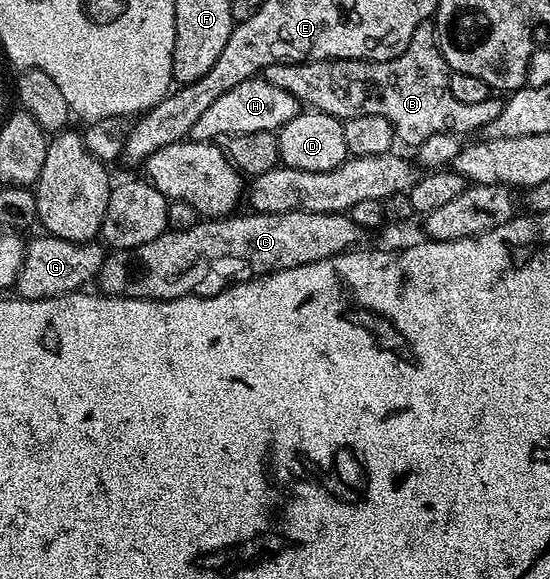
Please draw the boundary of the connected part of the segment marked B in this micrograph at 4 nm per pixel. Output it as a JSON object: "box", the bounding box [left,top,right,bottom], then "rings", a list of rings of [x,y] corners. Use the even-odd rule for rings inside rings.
{"box":[262,20,504,146],"rings":[[[432,20],[421,22],[418,30],[414,30],[414,38],[410,38],[406,50],[393,60],[311,60],[309,64],[270,64],[262,72],[263,79],[278,86],[280,90],[286,90],[295,100],[300,101],[309,109],[336,116],[342,122],[352,120],[355,116],[386,118],[392,123],[395,139],[409,146],[426,142],[430,134],[479,133],[487,124],[494,122],[498,114],[502,114],[504,100],[500,98],[497,100],[489,98],[473,104],[458,102],[458,98],[450,94],[449,75],[450,69],[444,60],[436,37],[436,25]]]}

